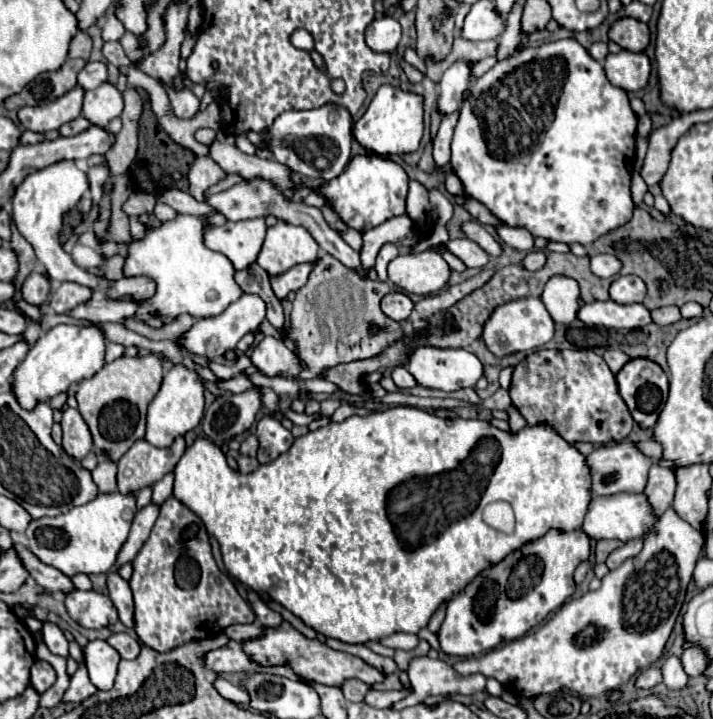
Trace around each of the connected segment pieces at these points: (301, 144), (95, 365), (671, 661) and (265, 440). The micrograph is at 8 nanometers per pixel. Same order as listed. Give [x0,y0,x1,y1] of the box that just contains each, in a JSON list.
[[245,105,351,181],[11,325,105,411],[661,657,687,691],[255,415,293,463]]

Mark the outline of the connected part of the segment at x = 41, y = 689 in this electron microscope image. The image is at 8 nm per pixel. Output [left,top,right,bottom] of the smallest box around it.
[31,659,57,695]

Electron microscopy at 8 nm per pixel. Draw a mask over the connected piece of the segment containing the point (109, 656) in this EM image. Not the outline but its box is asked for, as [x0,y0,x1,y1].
[83,639,121,689]

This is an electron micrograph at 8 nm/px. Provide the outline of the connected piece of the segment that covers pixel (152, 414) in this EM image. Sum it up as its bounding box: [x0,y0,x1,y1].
[145,365,203,447]

